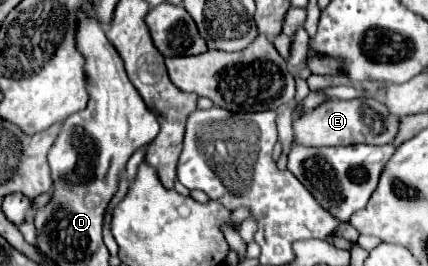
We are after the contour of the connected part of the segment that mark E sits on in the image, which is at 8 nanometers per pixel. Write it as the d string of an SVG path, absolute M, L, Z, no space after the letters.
M360 97L350 101L330 99L292 121L294 143L306 147L338 147L338 145L356 145L356 143L386 145L392 143L392 139L396 137L398 125L400 119L390 115L390 111L386 111L386 105L378 103L378 99L374 97Z

